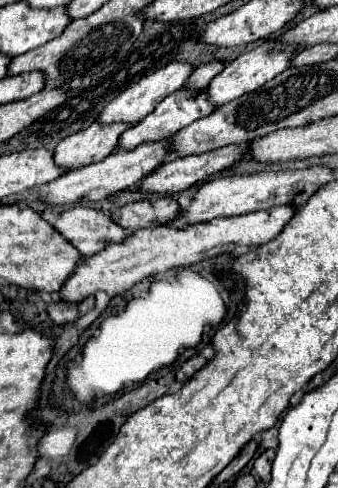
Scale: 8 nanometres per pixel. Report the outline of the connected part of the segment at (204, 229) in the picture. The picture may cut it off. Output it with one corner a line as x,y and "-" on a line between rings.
273,207
271,211
255,211
239,217
213,219
211,223
193,223
187,227
169,227
159,225
151,229
141,229
131,233
123,243
111,243
103,251
87,257
73,277
69,277
59,291
59,299
65,303
79,303
85,297
95,297
97,293
107,293
109,297
121,295
131,289
135,283
149,275
167,273
171,269
187,267
217,255
231,255
239,251
255,249
271,239
275,239
287,221
293,217
293,207

